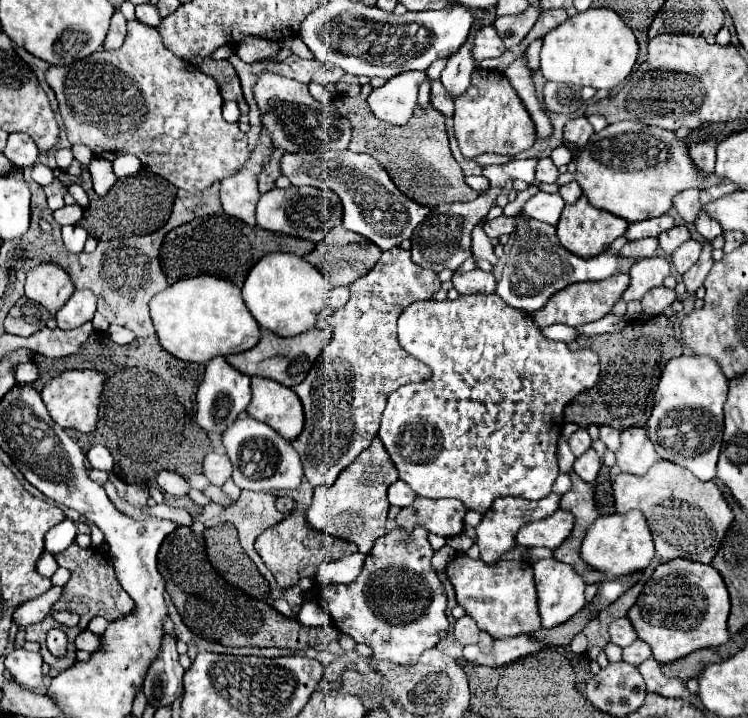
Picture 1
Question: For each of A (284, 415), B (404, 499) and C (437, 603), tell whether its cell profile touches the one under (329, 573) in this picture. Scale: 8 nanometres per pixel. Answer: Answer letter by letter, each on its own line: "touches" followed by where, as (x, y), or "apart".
A: apart
B: apart
C: touches (346, 582)

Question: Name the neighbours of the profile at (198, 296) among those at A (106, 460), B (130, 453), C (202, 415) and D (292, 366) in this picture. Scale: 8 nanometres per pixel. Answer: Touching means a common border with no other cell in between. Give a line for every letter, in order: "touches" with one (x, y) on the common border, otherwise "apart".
A: apart
B: touches (176, 356)
C: touches (214, 357)
D: touches (248, 349)

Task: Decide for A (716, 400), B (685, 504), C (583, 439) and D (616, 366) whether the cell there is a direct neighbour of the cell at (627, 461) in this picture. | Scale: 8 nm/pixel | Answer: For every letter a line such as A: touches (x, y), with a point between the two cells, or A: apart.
A: touches (652, 443)
B: touches (644, 473)
C: apart
D: touches (633, 426)

